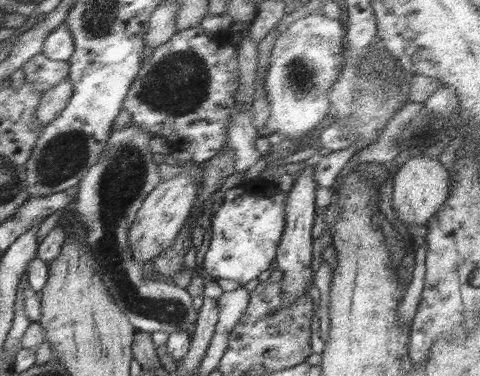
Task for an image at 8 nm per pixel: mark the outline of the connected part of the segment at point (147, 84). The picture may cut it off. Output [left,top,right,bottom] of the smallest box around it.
[122,24,240,163]

